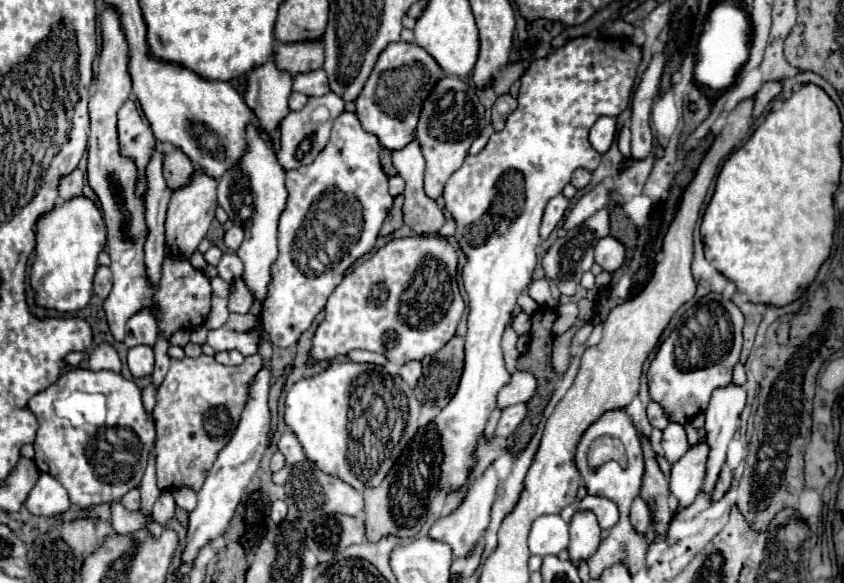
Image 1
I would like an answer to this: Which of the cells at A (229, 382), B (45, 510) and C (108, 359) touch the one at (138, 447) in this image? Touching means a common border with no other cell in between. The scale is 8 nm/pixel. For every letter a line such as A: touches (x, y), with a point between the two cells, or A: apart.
A: touches (155, 431)
B: touches (60, 484)
C: touches (104, 369)

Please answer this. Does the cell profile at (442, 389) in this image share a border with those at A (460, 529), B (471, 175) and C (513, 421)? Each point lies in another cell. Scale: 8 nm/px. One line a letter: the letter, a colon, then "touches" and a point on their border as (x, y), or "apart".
A: apart
B: touches (460, 374)
C: apart

